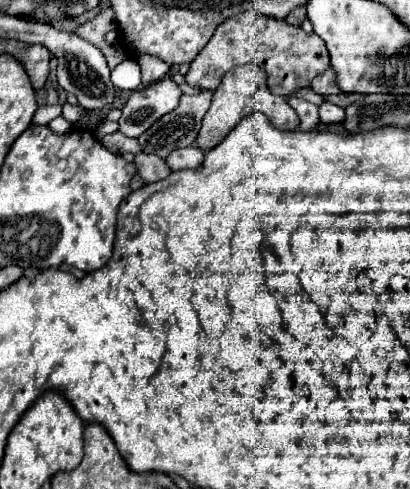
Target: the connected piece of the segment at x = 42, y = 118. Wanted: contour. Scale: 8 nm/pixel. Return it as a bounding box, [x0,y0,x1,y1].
[34,106,62,124]

